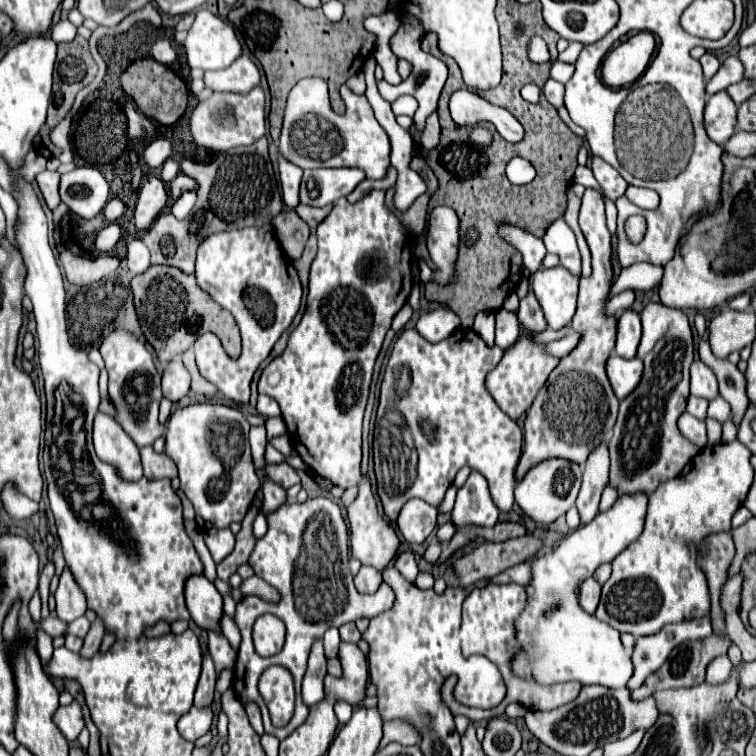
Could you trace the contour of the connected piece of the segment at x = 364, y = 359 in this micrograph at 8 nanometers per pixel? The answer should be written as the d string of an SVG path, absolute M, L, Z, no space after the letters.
M372 191L356 205L350 205L346 199L336 201L330 215L316 227L316 237L318 253L310 267L306 311L298 327L290 333L284 353L272 359L268 367L264 367L258 381L258 393L266 393L278 401L292 447L310 469L314 469L320 477L328 479L336 487L358 487L358 497L352 505L346 507L346 521L350 527L350 553L362 565L370 565L382 573L386 565L398 555L400 539L394 527L390 527L390 523L386 523L378 513L376 499L370 489L370 479L364 477L360 469L362 417L374 361L380 353L384 335L390 329L392 317L402 309L410 295L410 247L400 221L384 205L384 191Z

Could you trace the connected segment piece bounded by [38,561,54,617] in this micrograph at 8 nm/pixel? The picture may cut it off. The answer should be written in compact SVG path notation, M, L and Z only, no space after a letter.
M48 561L40 573L40 585L38 585L40 595L42 595L42 617L48 617L48 613L50 613L48 611L48 585L52 581L52 577L54 577L54 565Z

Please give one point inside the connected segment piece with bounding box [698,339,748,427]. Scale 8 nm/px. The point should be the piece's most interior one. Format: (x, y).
(732, 383)

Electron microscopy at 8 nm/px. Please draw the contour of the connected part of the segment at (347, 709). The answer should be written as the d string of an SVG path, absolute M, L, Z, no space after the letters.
M338 701L338 703L334 705L334 711L336 711L336 717L338 717L340 725L344 725L344 723L348 723L348 719L350 719L350 715L352 715L352 705L346 703L346 701Z

